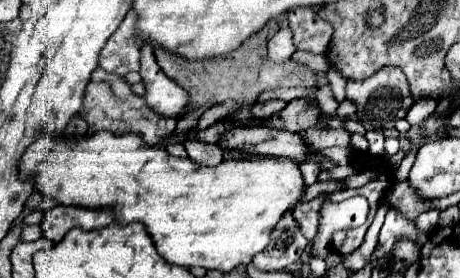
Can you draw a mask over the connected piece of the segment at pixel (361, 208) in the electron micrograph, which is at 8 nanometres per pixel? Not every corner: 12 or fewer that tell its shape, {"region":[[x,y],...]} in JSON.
{"region":[[364,197],[320,208],[318,234],[310,258],[324,260],[332,234],[362,226],[369,214]]}

